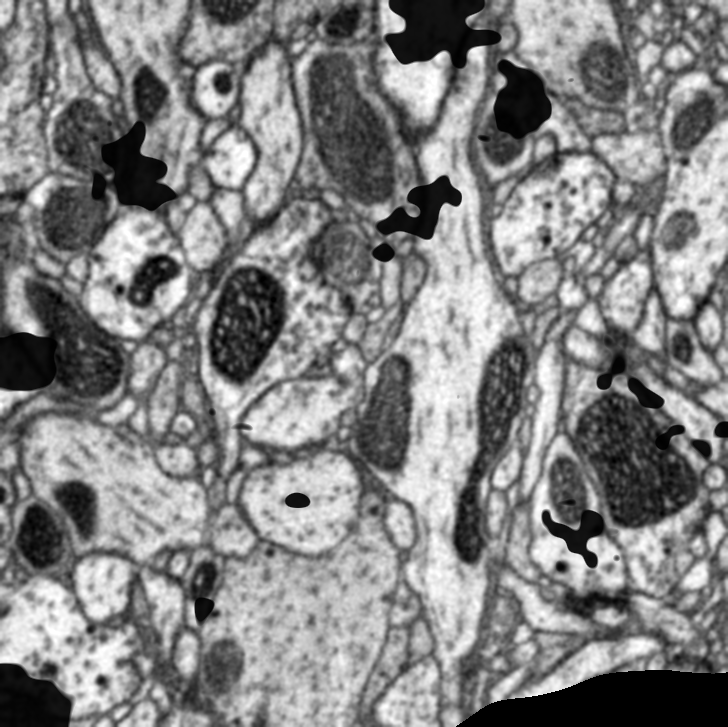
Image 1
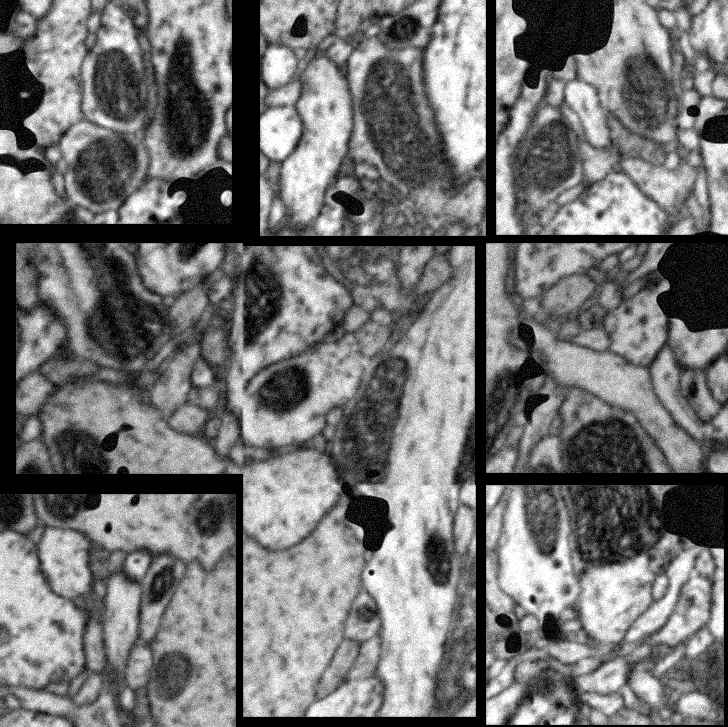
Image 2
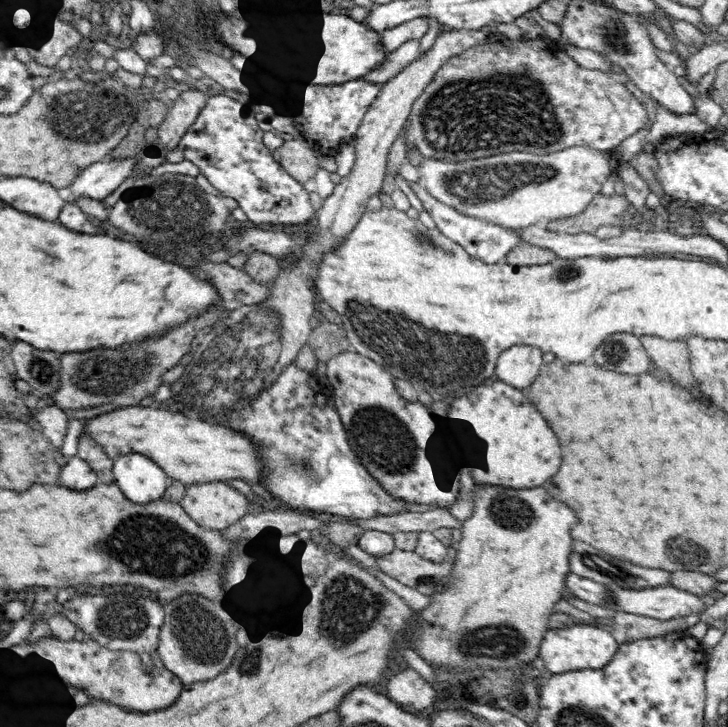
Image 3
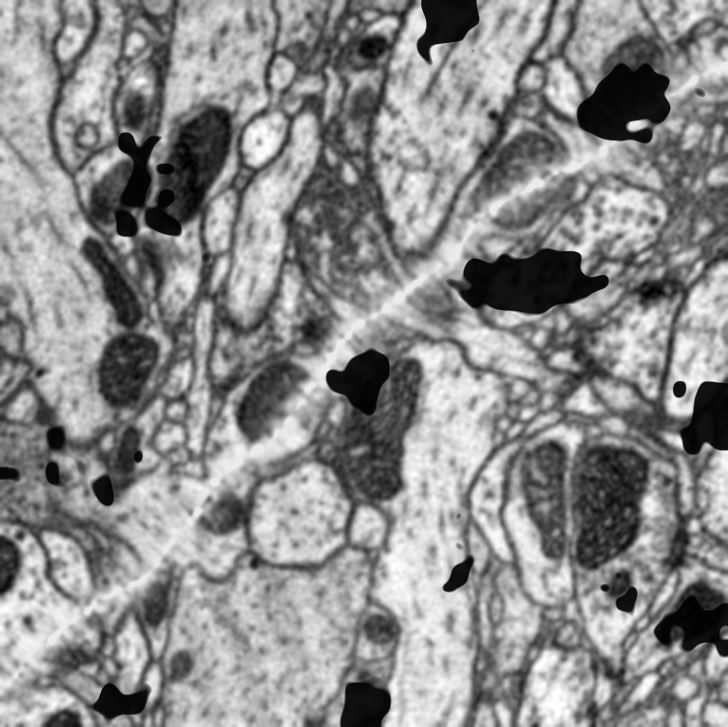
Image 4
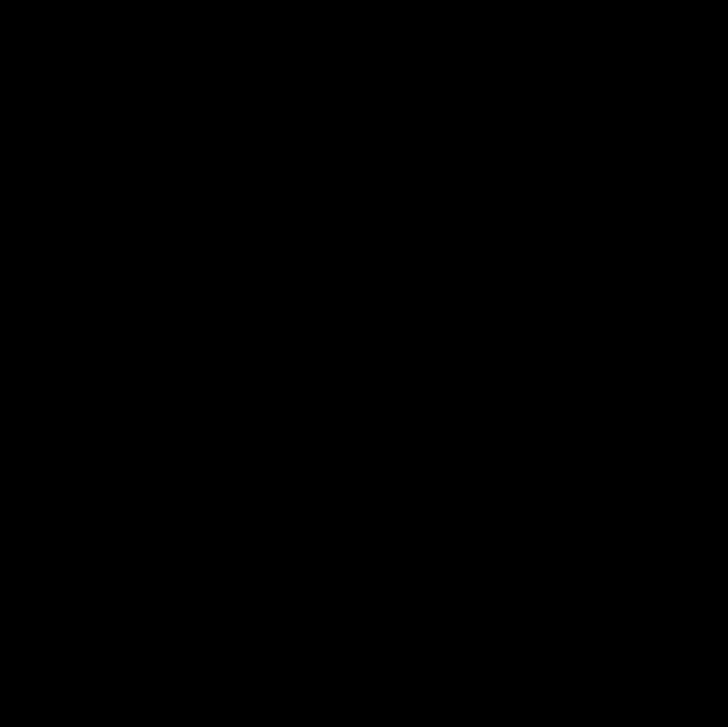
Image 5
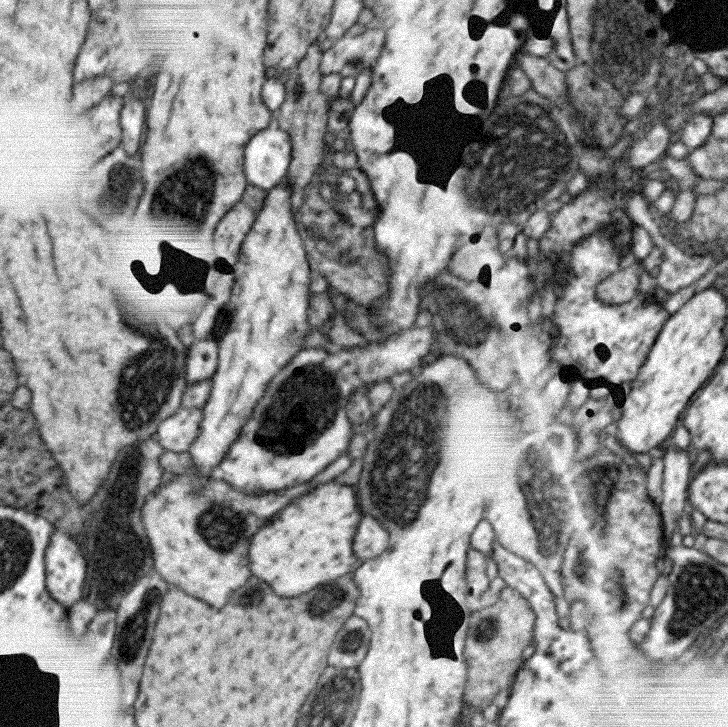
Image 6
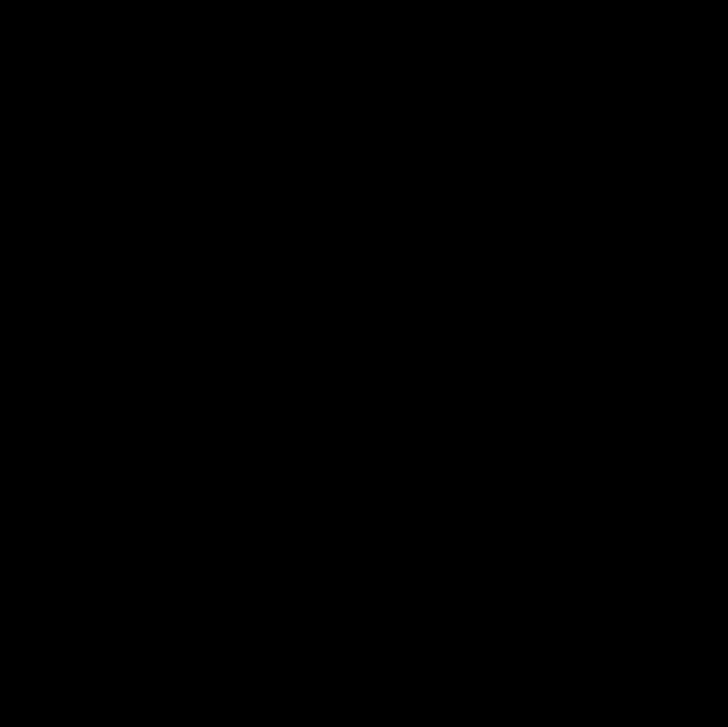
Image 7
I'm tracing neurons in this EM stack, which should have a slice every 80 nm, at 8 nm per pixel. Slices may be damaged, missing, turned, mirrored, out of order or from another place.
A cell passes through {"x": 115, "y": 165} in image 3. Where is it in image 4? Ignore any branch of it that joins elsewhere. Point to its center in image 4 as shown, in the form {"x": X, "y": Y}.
{"x": 563, "y": 95}

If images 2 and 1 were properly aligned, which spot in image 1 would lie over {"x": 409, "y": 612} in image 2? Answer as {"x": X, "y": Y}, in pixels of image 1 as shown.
{"x": 449, "y": 601}

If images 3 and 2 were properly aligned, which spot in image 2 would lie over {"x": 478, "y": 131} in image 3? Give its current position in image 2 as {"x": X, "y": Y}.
{"x": 588, "y": 489}

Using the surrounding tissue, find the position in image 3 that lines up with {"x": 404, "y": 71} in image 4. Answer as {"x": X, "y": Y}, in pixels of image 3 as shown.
{"x": 70, "y": 340}

